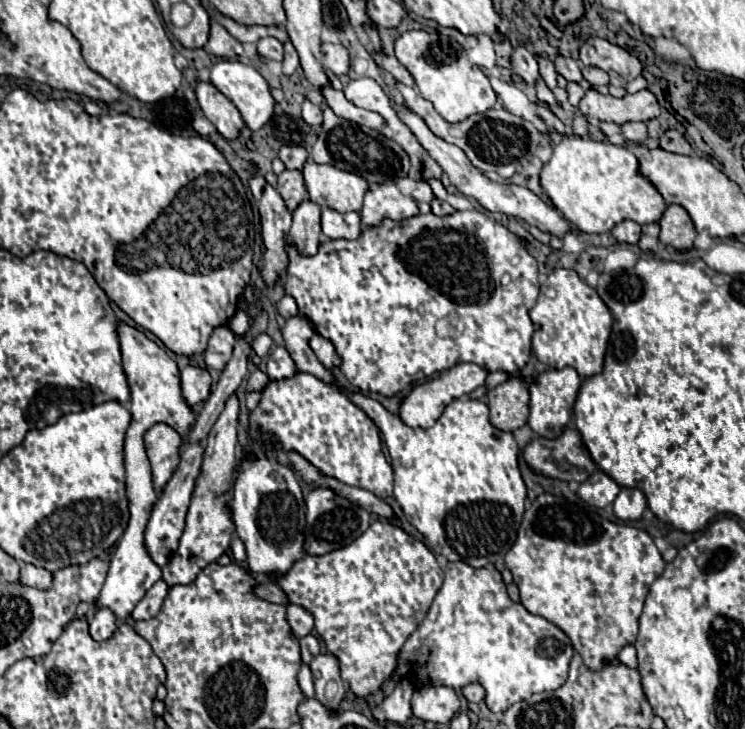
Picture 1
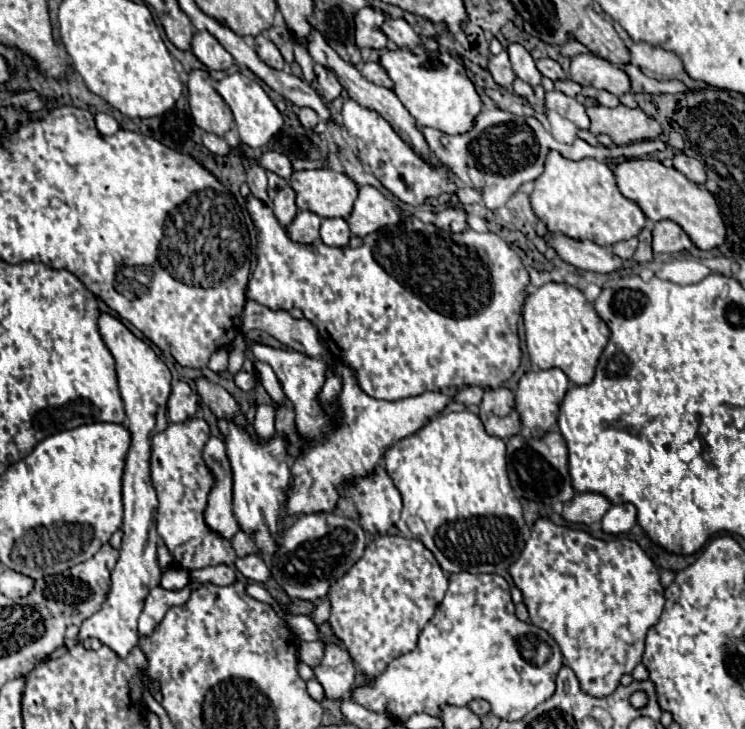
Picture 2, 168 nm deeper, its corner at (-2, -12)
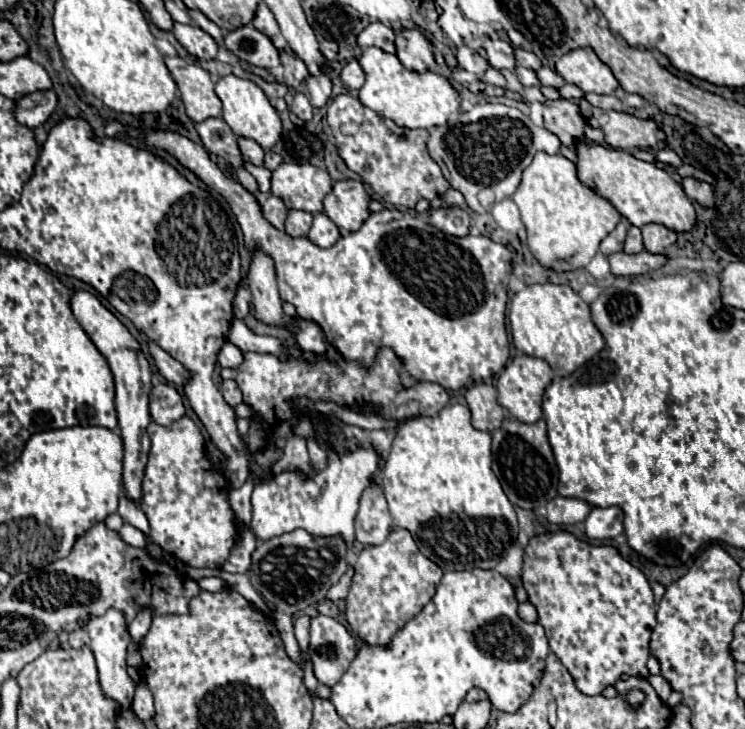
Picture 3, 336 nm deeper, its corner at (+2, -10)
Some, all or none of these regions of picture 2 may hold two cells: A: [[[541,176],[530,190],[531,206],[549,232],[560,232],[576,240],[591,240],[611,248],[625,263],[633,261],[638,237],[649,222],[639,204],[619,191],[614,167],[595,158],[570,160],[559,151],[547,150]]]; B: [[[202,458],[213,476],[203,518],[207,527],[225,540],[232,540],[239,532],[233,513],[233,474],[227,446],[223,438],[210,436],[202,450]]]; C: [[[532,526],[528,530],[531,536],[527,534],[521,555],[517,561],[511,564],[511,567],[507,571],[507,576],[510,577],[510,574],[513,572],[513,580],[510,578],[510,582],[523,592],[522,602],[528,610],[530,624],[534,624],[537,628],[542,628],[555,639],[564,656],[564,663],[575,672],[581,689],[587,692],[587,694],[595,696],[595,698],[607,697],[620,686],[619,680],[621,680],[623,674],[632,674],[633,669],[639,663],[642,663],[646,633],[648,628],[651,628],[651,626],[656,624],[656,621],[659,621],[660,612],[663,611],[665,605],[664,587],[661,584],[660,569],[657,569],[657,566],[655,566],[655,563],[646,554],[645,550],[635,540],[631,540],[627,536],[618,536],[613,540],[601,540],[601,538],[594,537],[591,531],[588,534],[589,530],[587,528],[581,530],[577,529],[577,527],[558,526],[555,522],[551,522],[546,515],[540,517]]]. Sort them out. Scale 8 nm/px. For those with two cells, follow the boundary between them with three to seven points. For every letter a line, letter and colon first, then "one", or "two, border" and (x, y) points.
A: two, border (637, 237), (622, 239), (610, 247)
B: one
C: one

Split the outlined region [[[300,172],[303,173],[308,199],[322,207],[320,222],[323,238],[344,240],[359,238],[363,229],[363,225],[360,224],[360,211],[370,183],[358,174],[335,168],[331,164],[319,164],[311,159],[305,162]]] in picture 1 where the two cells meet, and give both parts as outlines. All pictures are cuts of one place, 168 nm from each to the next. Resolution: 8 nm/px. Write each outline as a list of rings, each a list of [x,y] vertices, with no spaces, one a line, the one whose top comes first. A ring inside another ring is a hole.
[[[308,159],[304,168],[303,181],[308,199],[322,208],[332,208],[336,212],[358,212],[363,207],[365,192],[370,183],[364,178],[335,168],[331,164],[319,164]]]
[[[322,208],[320,222],[323,238],[326,239],[355,240],[363,229],[360,213],[354,211],[341,213],[332,208]]]

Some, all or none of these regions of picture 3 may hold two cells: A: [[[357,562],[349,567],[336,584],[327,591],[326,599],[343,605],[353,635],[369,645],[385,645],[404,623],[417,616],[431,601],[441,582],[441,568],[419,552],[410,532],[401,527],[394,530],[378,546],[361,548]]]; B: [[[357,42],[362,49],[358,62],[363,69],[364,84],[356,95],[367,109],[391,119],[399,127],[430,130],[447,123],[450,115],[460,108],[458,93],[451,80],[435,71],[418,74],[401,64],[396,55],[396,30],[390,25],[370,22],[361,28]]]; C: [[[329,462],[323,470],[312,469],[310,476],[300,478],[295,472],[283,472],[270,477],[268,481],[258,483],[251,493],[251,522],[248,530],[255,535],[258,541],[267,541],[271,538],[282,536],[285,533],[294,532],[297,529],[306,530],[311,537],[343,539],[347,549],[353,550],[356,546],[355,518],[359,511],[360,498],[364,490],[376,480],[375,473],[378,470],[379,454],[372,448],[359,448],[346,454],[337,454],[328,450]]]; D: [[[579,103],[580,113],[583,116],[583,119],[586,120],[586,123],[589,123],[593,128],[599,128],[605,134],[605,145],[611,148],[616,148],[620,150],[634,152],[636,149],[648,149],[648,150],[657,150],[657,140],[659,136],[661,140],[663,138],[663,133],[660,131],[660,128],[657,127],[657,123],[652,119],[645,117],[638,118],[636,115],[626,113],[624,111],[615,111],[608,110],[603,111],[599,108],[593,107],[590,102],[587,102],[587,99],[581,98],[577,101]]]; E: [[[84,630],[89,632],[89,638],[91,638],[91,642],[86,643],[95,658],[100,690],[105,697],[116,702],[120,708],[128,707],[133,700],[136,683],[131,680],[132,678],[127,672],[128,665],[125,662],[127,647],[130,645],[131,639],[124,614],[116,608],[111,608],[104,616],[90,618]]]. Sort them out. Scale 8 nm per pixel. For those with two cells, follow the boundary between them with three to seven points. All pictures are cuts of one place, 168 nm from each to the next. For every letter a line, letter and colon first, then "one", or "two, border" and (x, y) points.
A: two, border (351, 564), (353, 574), (344, 604)
B: two, border (362, 49), (373, 46), (395, 54)
C: one
D: one
E: one

